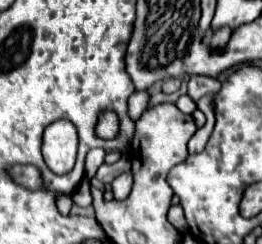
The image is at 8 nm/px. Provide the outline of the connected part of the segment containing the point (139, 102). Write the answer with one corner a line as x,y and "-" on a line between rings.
135,90
131,94
131,98
129,98
129,114
133,116
133,120
137,120
143,114
143,110
147,110
149,98
151,96
149,96
147,90

